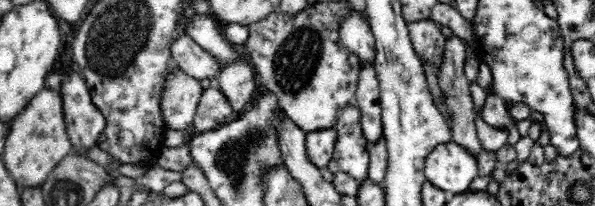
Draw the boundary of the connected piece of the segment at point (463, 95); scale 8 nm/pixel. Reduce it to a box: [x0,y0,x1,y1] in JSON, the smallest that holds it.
[438,36,483,161]

